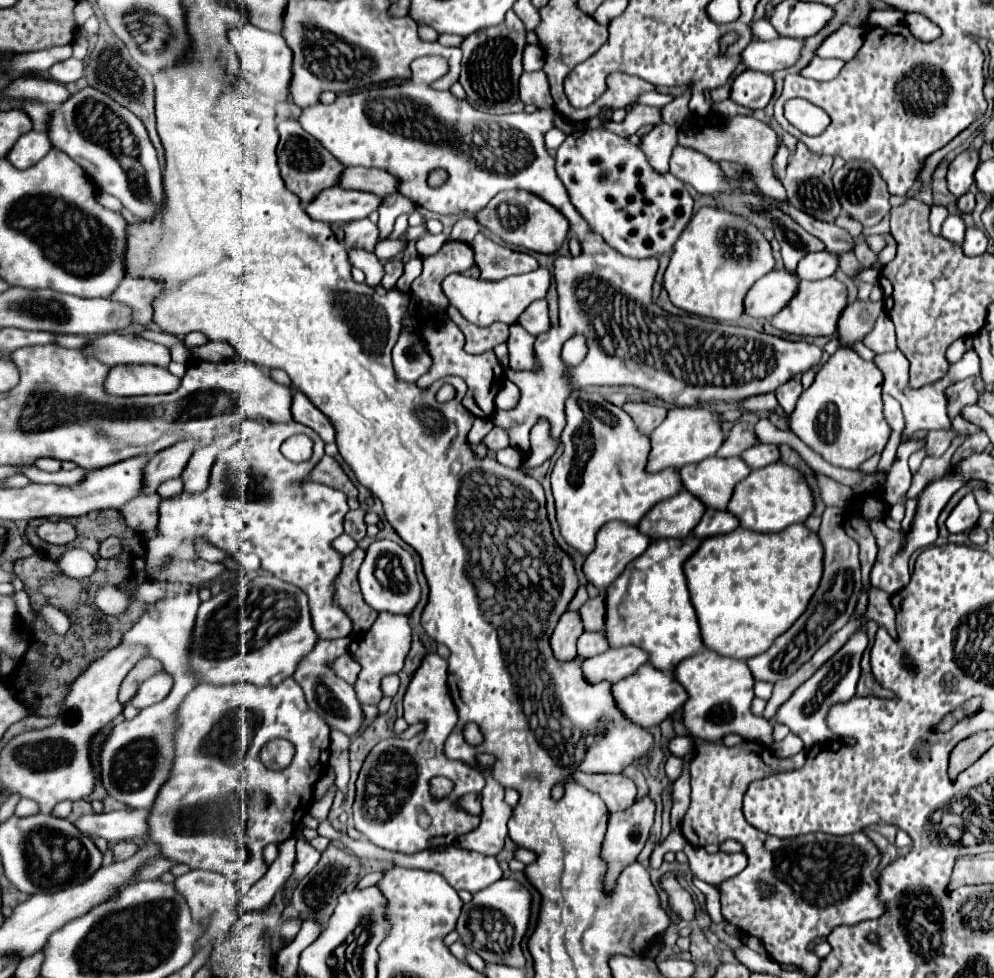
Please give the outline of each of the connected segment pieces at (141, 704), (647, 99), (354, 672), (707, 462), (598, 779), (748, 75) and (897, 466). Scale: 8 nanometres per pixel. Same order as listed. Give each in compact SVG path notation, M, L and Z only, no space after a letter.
M160 671L154 677L150 677L146 683L142 683L140 691L136 693L136 697L128 705L138 707L138 709L144 709L148 705L154 705L154 703L162 701L170 693L172 685L174 685L172 675L168 675L166 671Z
M652 91L652 93L644 95L644 99L640 99L640 103L652 105L652 107L664 107L670 101L672 101L672 95L664 95L664 93L658 93L658 91Z
M348 653L336 657L328 667L330 667L338 677L344 677L346 683L350 683L350 685L356 683L356 677L358 677L360 665L358 665L358 663L356 663Z
M708 457L700 463L684 465L680 477L684 489L698 497L704 505L726 509L736 483L748 477L752 469L740 457Z
M576 771L572 775L576 783L582 783L586 789L598 793L602 801L606 803L608 811L624 811L636 801L636 785L632 779L620 775L610 775L610 773L582 773Z
M748 69L734 79L730 99L754 111L764 109L770 103L772 95L774 95L774 77L768 73L756 73Z
M912 441L912 443L902 443L896 451L897 461L892 465L886 483L880 487L880 495L884 499L884 503L898 503L902 501L900 497L908 491L910 487L910 479L912 473L908 469L908 457L920 449L924 445L924 441Z

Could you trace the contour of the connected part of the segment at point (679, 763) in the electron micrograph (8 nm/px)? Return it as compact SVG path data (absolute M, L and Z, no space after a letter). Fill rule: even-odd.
M670 755L666 759L666 775L670 781L676 781L680 777L683 768L683 759L676 757L676 755Z

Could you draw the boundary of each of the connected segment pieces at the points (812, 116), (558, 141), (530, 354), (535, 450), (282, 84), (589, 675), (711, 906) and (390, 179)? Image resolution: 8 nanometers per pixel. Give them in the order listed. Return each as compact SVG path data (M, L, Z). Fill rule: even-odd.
M790 99L784 107L784 115L806 135L820 135L830 125L830 117L820 107L804 99Z
M553 127L544 137L546 148L549 151L555 151L565 140L566 135L558 128Z
M518 323L510 325L508 337L508 353L510 353L510 369L534 369L536 355L534 355L534 339L528 331L524 331Z
M541 418L536 423L536 427L531 430L530 451L528 451L528 457L524 459L524 467L528 467L528 469L540 467L556 451L556 443L552 441L546 427L549 427L548 421Z
M248 23L248 25L232 27L228 31L228 41L236 47L244 65L244 79L252 89L272 97L274 101L288 99L288 83L292 79L292 51L284 43L282 35L262 31Z
M620 647L608 649L596 657L590 657L582 663L582 671L588 681L598 683L602 679L616 683L628 675L632 675L640 665L648 661L648 653L640 647Z
M695 876L692 877L692 880L694 885L706 896L706 909L711 921L713 923L724 921L721 914L720 894L716 887L697 879Z
M348 167L344 171L344 179L338 183L340 187L350 187L358 191L368 191L376 195L392 195L398 193L398 179L382 169L366 169L366 167Z

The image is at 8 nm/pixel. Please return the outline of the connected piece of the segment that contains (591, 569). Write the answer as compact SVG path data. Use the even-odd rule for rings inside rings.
M610 521L596 535L596 549L586 557L584 575L600 591L604 591L624 571L624 567L630 561L634 561L636 557L640 557L648 549L648 545L650 545L650 537L648 535L642 535L636 525L628 525L624 521Z

